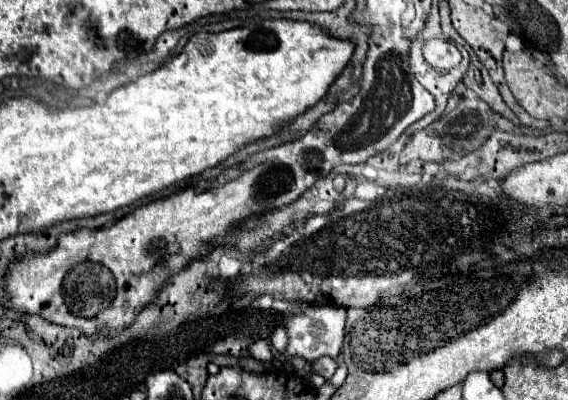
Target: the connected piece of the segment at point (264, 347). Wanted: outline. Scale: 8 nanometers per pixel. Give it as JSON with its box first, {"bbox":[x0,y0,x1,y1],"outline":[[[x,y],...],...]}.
{"bbox":[249,338,274,362],"outline":[[[257,338],[257,340],[252,343],[252,345],[249,347],[249,351],[250,356],[257,360],[271,362],[274,357],[270,349],[270,342],[261,338]]]}

